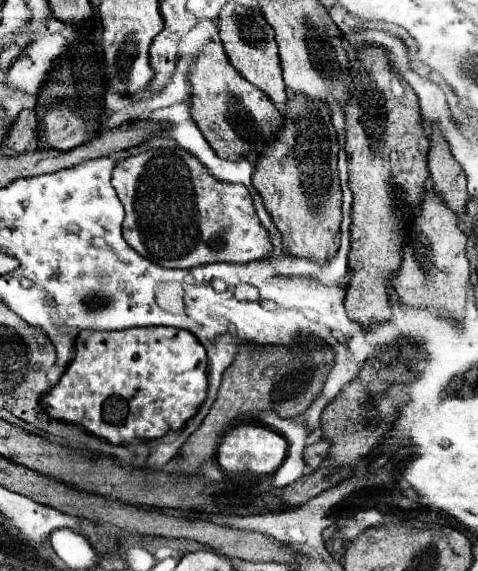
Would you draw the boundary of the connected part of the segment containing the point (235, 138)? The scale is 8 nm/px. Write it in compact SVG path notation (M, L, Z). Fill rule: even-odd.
M221 41L207 43L191 63L191 117L199 125L209 145L225 159L259 157L273 133L283 123L283 115L275 109L271 99L243 79L229 63Z

